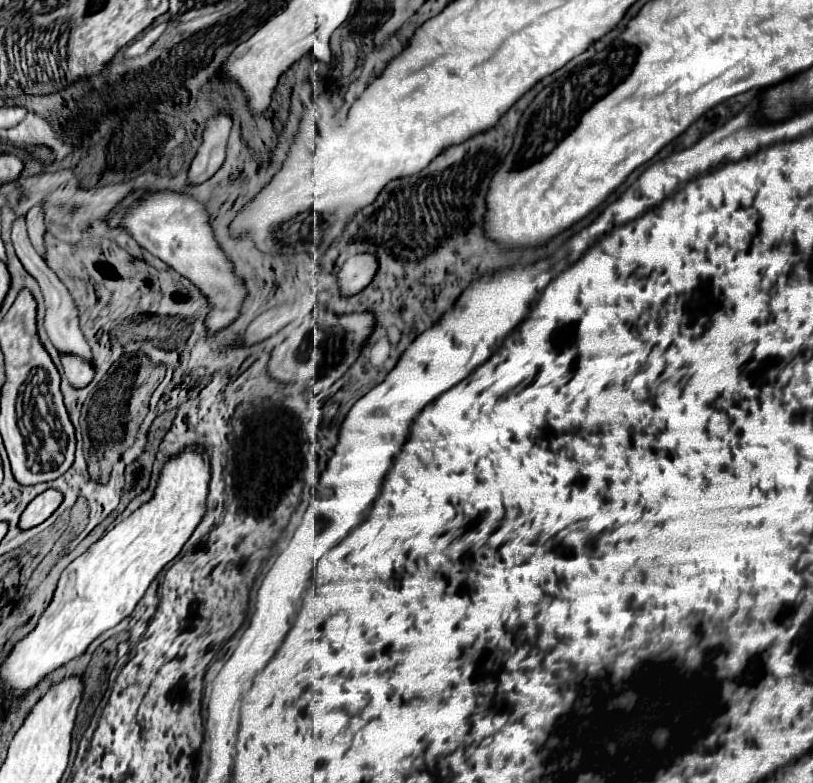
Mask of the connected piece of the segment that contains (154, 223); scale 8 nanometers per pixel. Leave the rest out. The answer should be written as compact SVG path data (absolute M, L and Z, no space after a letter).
M158 191L146 195L144 199L142 197L144 193L130 195L116 211L110 227L124 225L144 249L166 261L186 279L190 279L202 291L208 307L212 309L206 317L208 333L222 333L242 315L242 305L248 297L248 291L244 279L236 273L234 263L216 241L210 213L200 201L172 191Z

